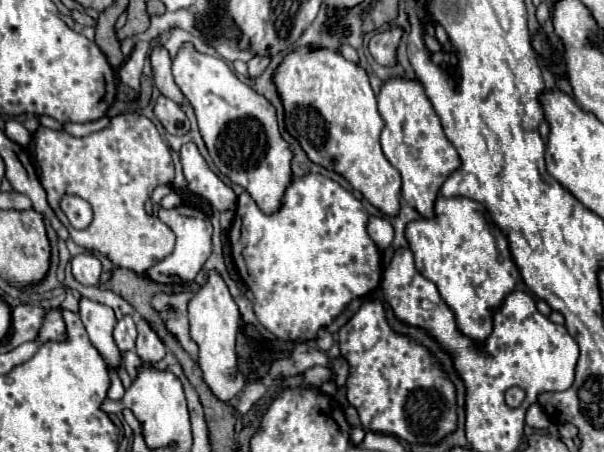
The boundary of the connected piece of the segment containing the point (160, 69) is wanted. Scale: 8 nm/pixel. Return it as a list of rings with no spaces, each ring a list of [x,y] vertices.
[[[160,43],[150,53],[150,65],[152,65],[152,79],[154,79],[156,89],[164,97],[168,97],[168,99],[172,99],[176,103],[186,103],[182,91],[176,87],[176,83],[172,79],[172,73],[170,73],[170,55],[168,55],[168,51]]]

